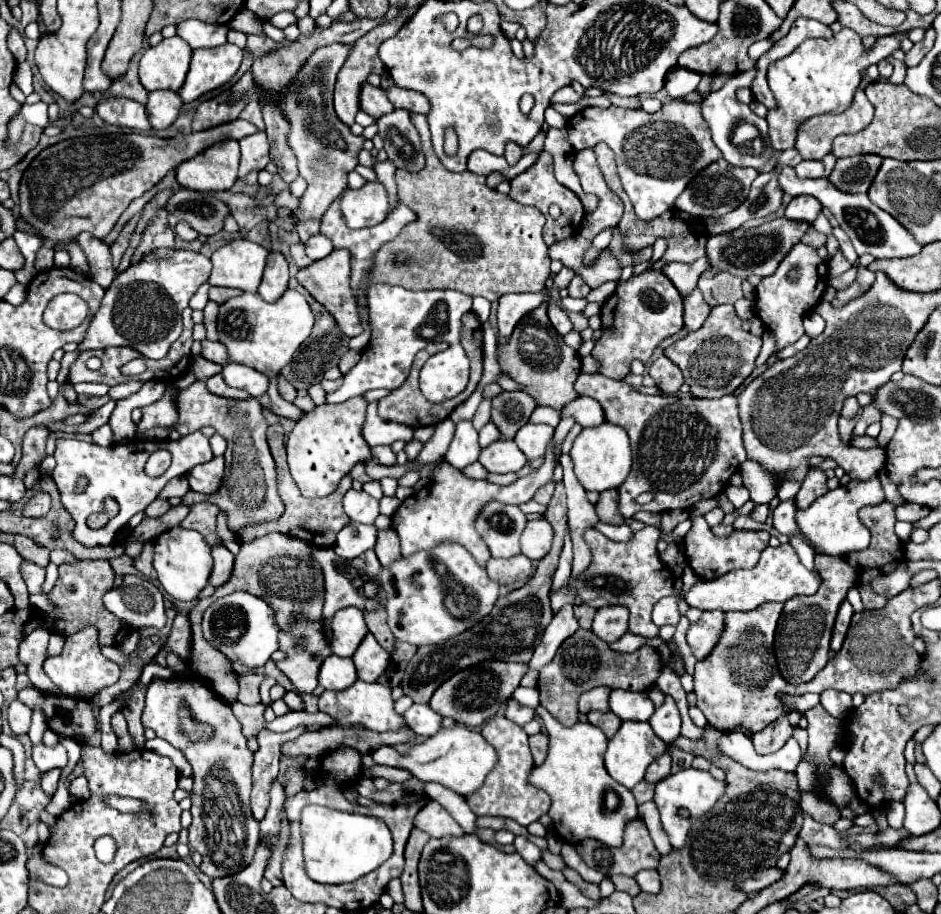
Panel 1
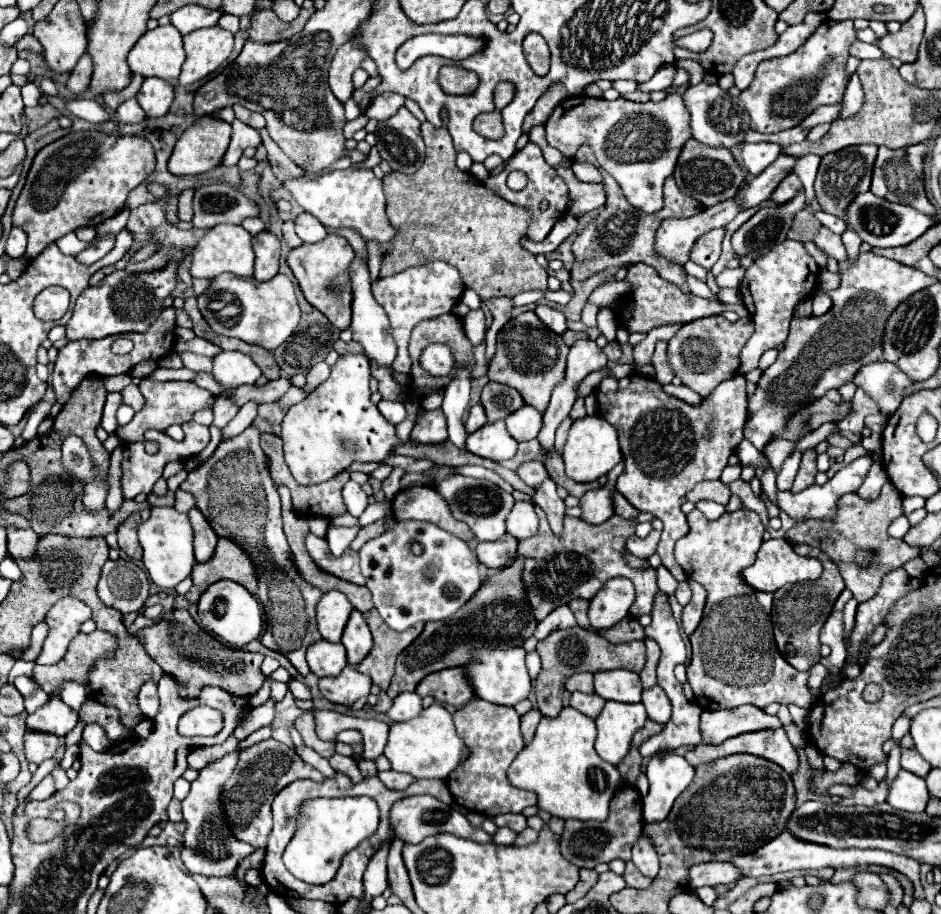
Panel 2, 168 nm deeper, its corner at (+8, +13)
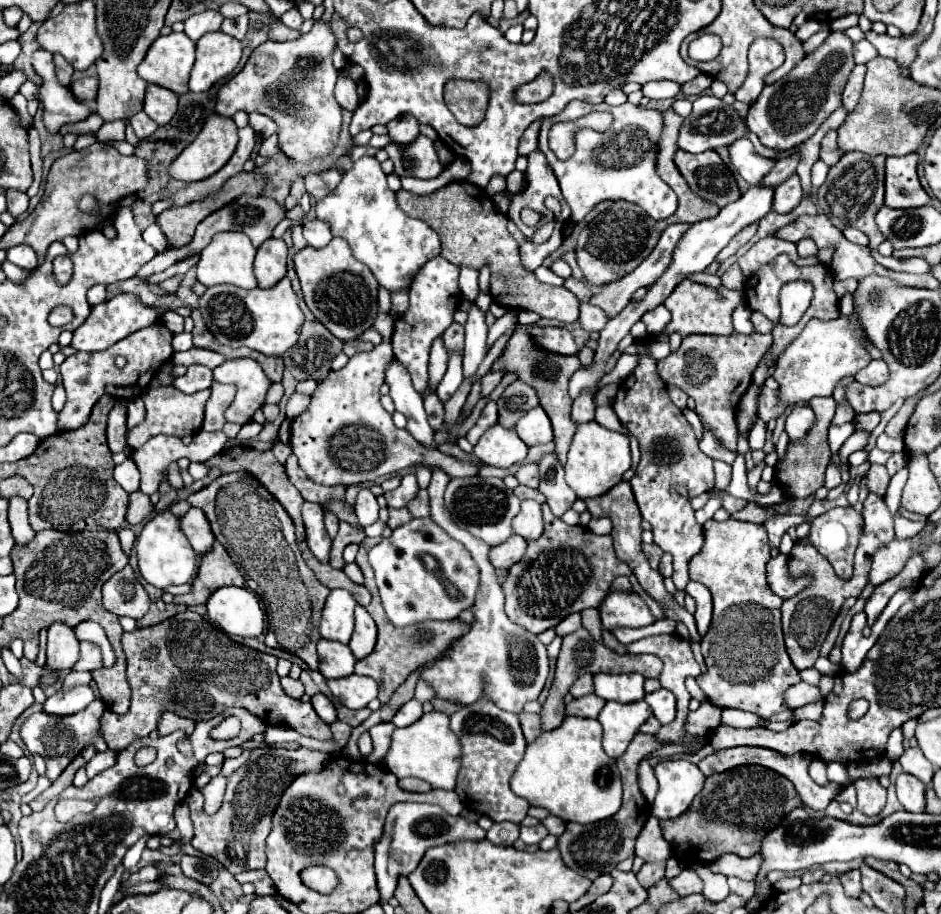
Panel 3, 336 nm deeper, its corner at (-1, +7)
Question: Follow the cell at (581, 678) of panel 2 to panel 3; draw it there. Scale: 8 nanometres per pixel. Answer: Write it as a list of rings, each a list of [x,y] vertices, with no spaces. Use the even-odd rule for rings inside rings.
[[[583,674],[573,686],[571,686],[571,694],[575,698],[579,696],[585,696],[585,694],[591,694],[593,692],[593,674]]]

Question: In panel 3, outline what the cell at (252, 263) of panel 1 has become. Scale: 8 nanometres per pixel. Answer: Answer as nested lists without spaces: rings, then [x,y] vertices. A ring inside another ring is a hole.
[[[219,232],[201,252],[201,260],[197,264],[197,280],[205,286],[217,286],[229,282],[247,290],[255,288],[257,278],[253,272],[253,260],[255,260],[255,246],[243,232]]]

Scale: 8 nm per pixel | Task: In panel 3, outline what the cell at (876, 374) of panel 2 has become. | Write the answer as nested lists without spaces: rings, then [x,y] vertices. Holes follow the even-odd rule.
[[[873,360],[867,368],[859,370],[855,376],[855,380],[865,386],[881,386],[883,382],[887,382],[887,378],[889,378],[889,370],[883,360]]]

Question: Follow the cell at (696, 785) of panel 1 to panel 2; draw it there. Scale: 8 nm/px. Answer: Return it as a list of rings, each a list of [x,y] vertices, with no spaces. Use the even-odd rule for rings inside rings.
[[[666,752],[662,756],[650,758],[646,776],[650,780],[650,792],[644,796],[642,816],[644,822],[654,822],[668,816],[674,800],[694,780],[694,768],[686,762],[684,756]]]

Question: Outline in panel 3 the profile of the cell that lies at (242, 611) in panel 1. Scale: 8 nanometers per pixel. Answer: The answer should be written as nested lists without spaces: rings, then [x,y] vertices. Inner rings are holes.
[[[219,588],[207,600],[207,612],[213,624],[217,624],[229,636],[259,638],[265,632],[265,612],[255,596],[247,588]]]

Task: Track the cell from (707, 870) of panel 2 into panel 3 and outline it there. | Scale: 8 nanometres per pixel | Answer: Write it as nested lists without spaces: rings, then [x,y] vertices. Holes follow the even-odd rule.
[[[685,868],[677,878],[671,878],[669,884],[673,886],[673,890],[677,890],[681,896],[689,896],[689,894],[701,894],[703,892],[703,880],[699,878],[699,874],[695,870]]]

